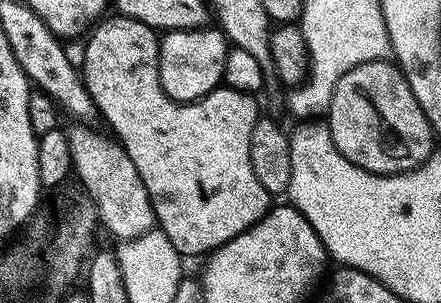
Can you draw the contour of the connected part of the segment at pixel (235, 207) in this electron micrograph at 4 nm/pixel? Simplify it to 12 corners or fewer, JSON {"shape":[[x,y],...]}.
{"shape":[[106,16],[85,78],[156,228],[208,255],[271,208],[252,93],[171,100],[158,30]]}

